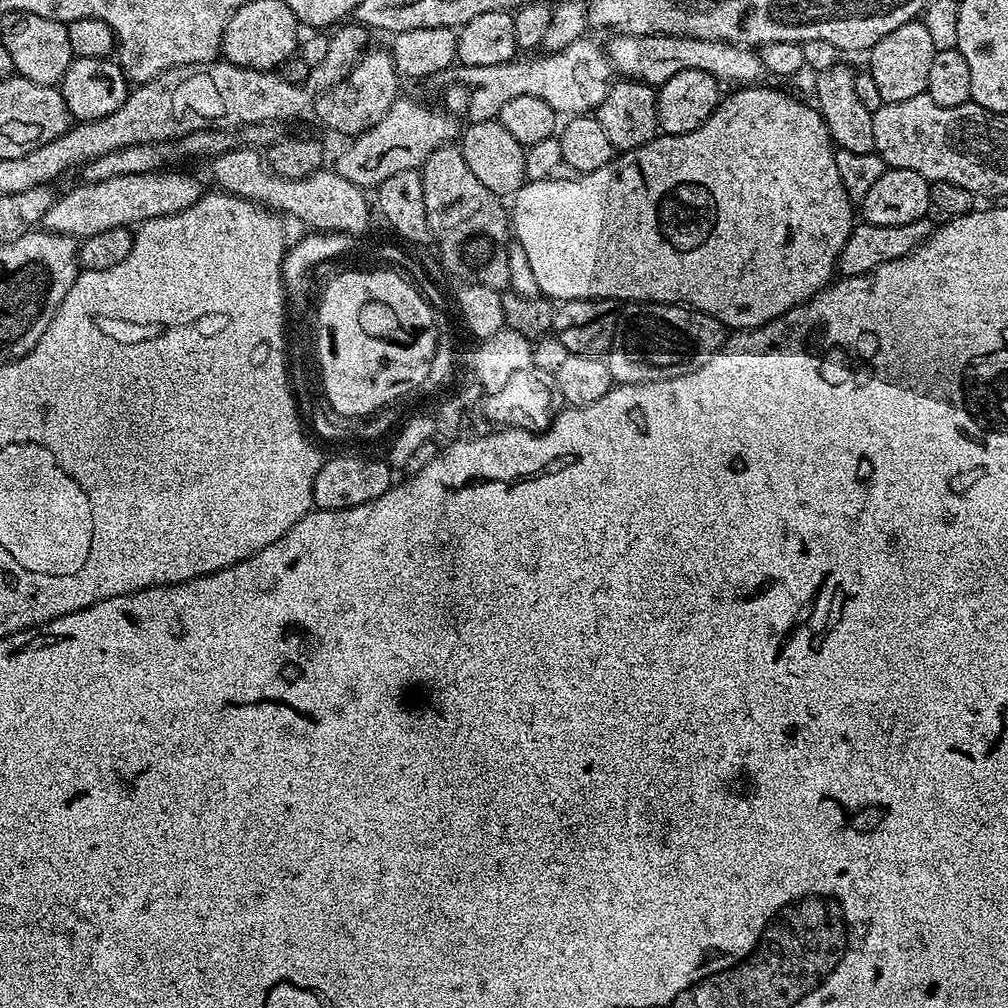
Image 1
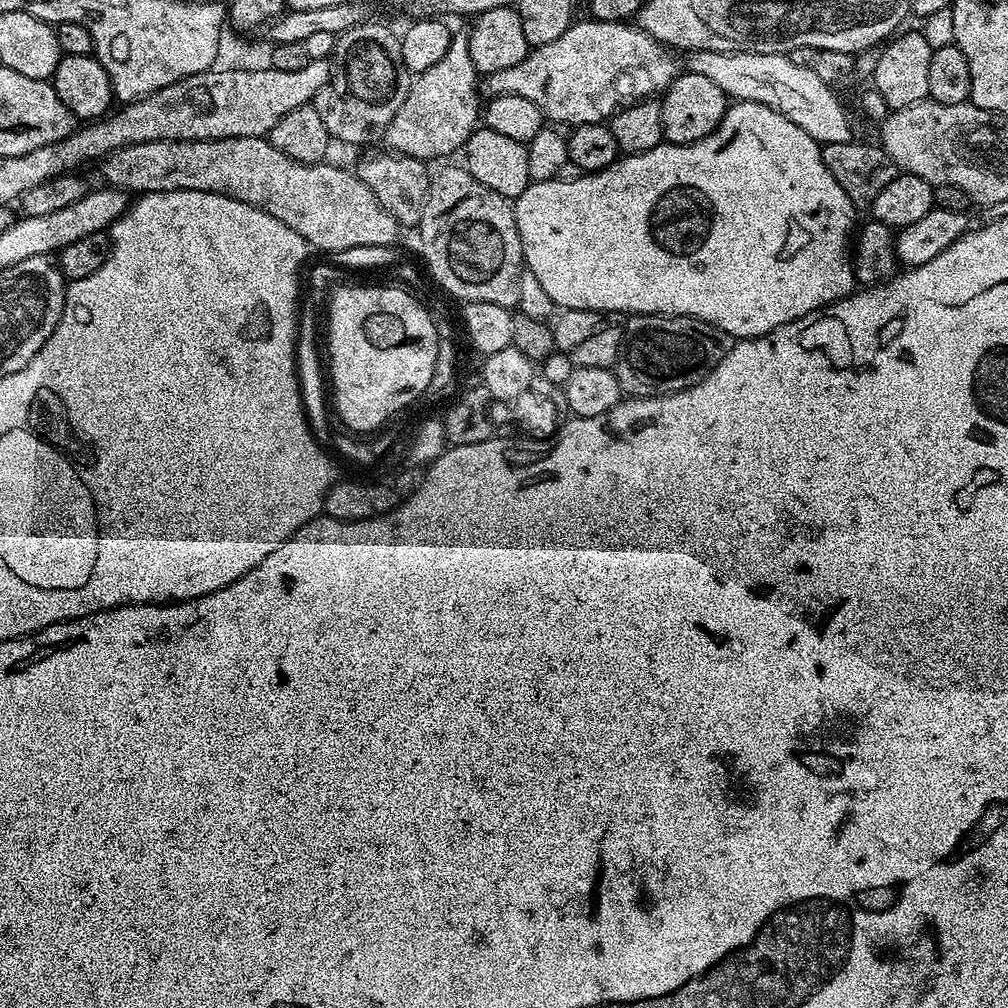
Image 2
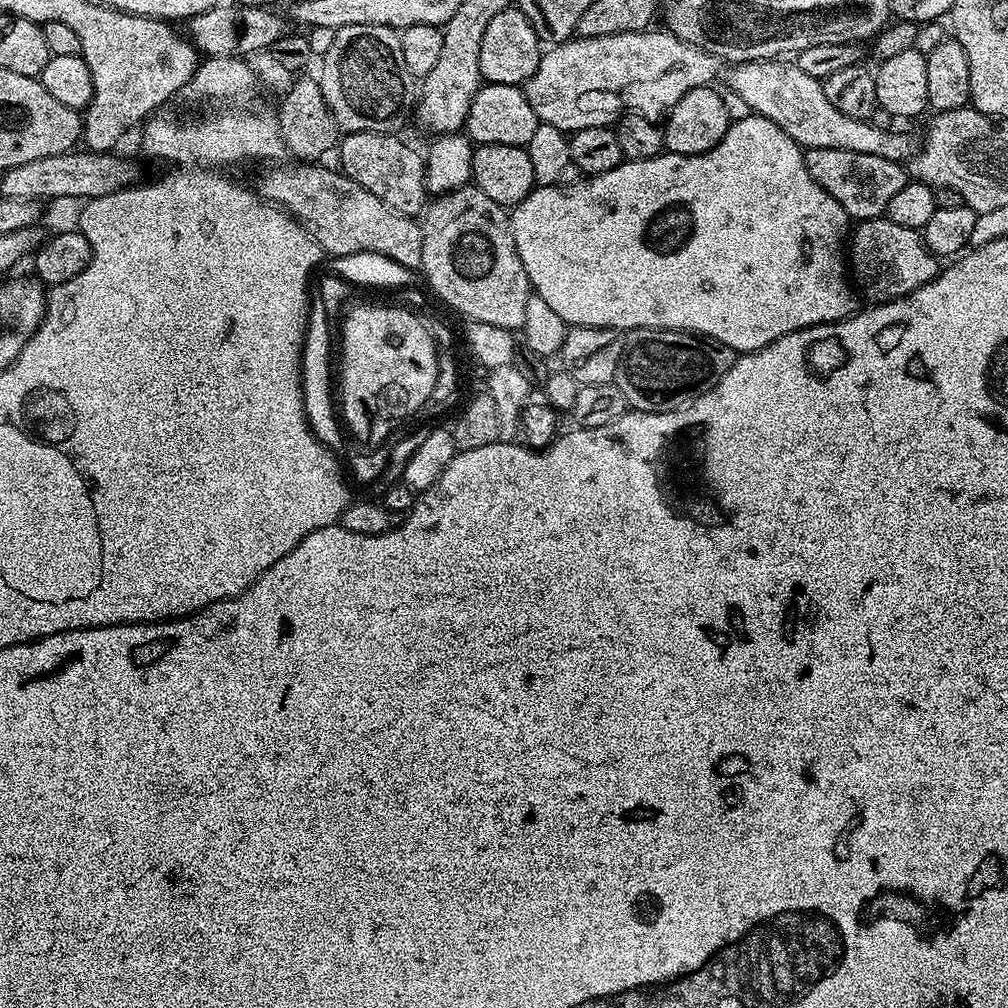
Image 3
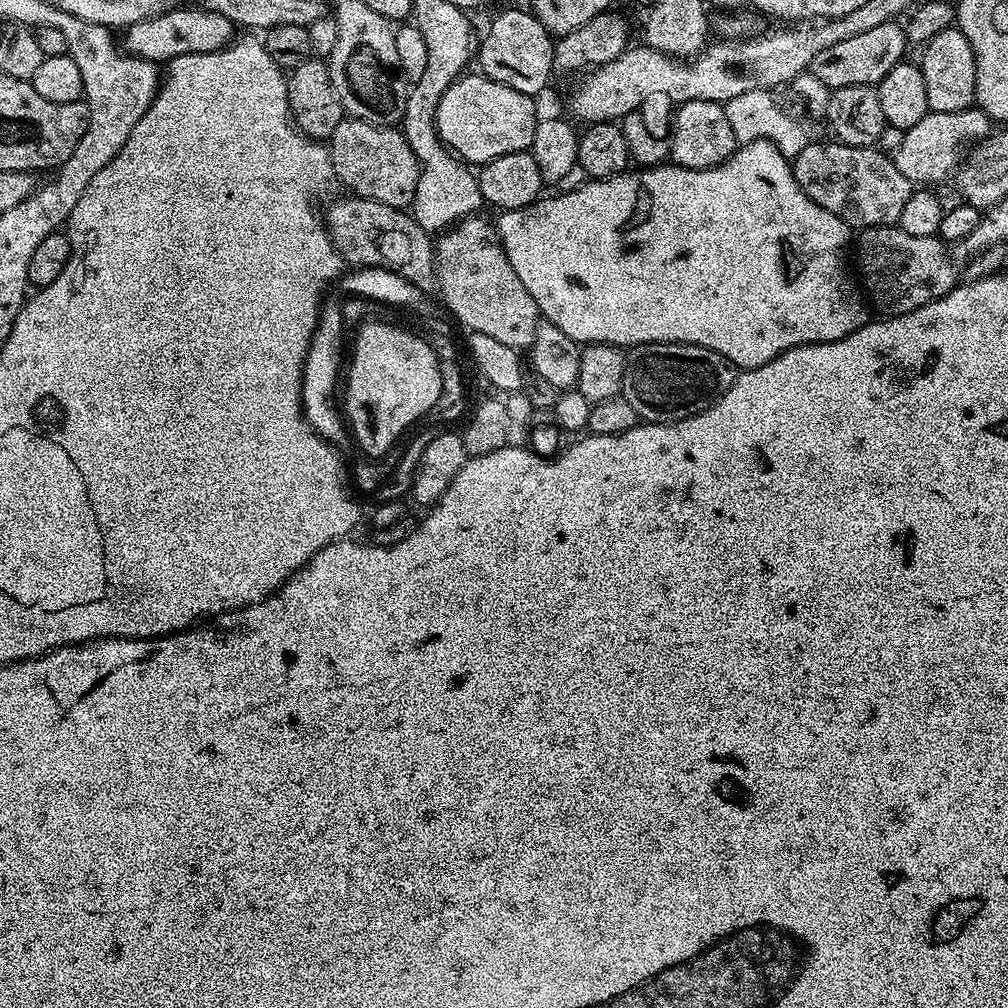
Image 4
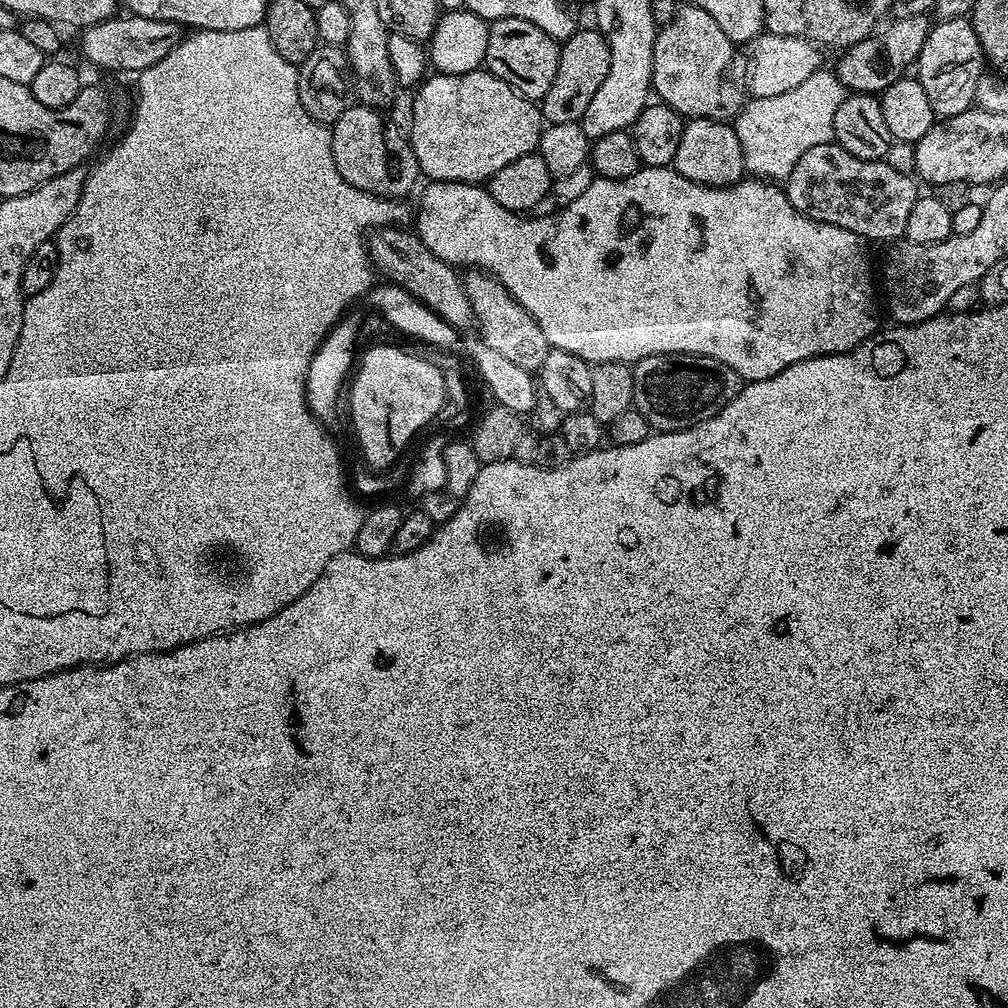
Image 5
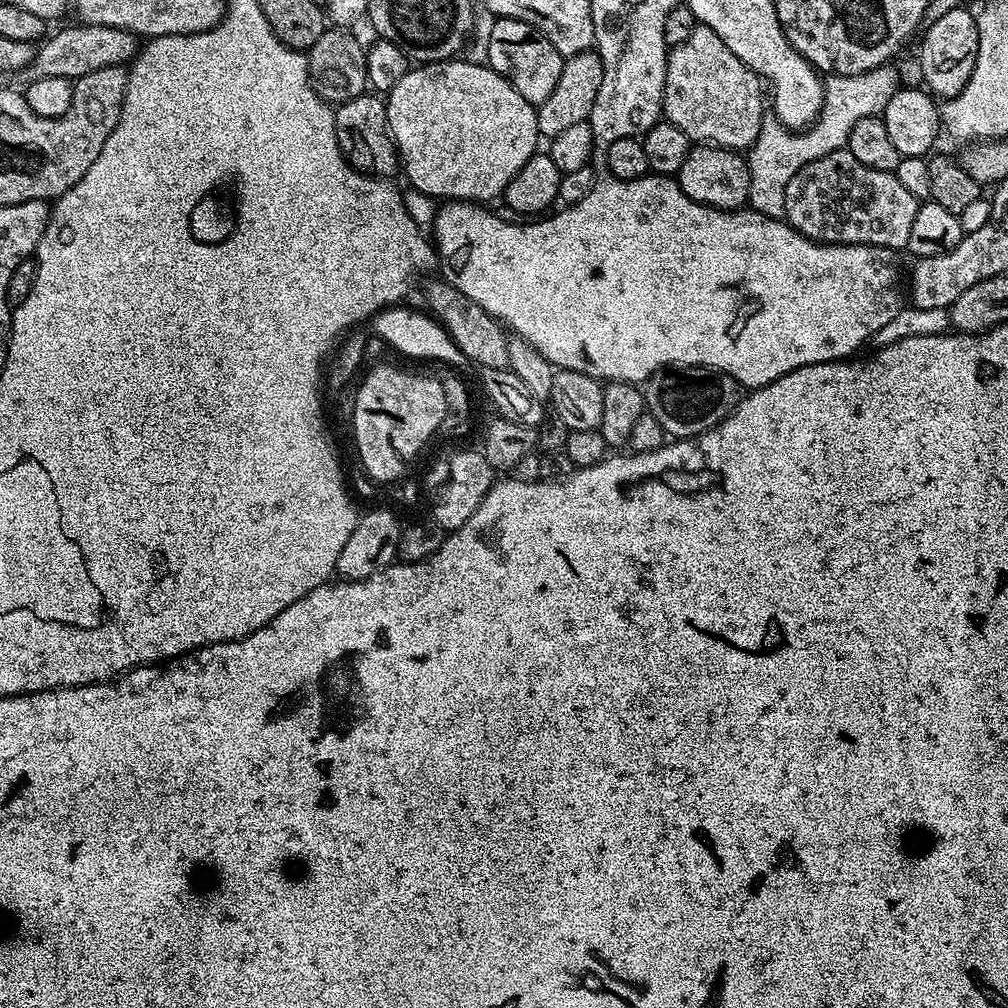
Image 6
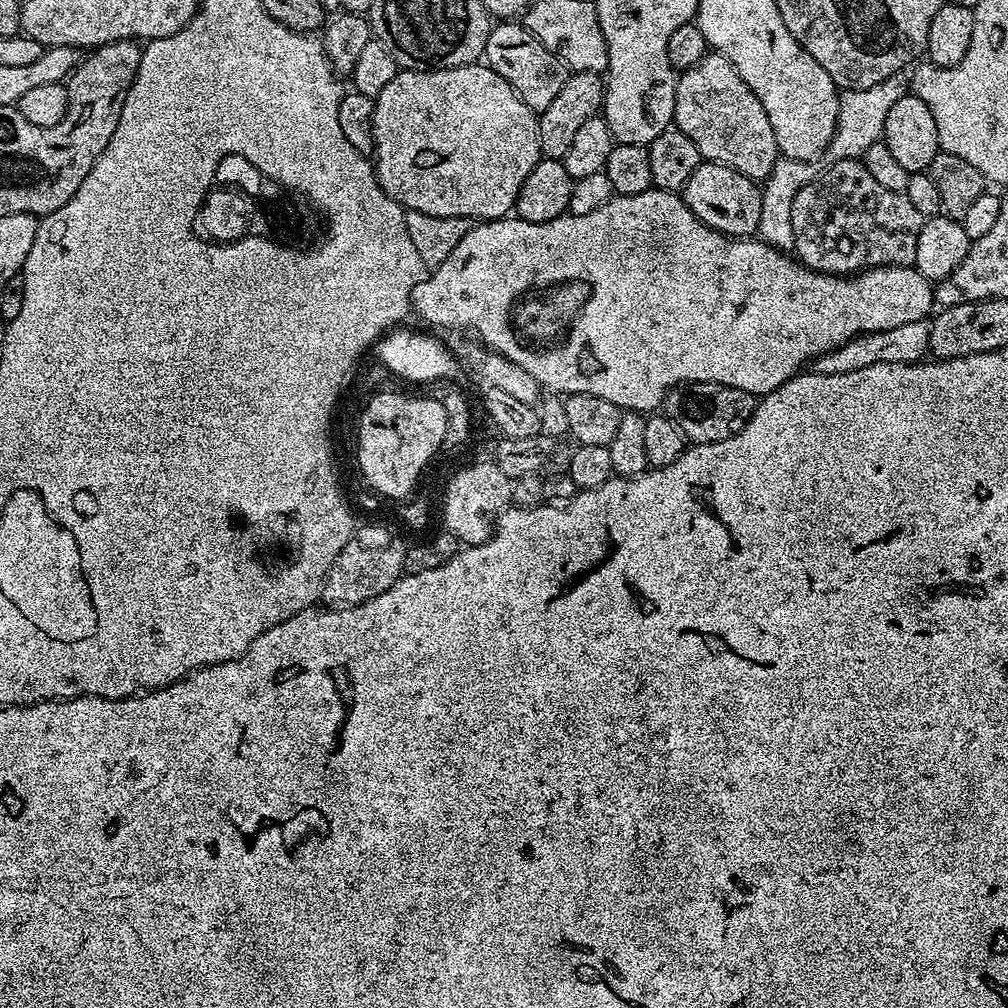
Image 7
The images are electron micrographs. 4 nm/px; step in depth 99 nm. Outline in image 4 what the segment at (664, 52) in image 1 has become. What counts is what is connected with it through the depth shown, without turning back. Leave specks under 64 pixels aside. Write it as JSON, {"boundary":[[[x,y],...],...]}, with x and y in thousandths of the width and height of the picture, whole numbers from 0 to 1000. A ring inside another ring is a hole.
{"boundary":[[[970,105],[950,109],[949,112],[921,110],[915,121],[897,128],[895,145],[891,145],[884,156],[891,169],[895,169],[906,184],[929,185],[939,180],[951,168],[961,148],[983,135],[985,130],[986,120]]]}

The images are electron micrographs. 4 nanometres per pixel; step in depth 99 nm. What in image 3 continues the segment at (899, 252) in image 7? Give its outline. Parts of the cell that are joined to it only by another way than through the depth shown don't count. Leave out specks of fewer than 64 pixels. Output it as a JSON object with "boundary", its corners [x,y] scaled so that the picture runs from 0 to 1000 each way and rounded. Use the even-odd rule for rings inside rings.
{"boundary":[[[804,147],[798,152],[798,160],[812,185],[826,194],[841,215],[849,220],[877,214],[883,204],[883,196],[887,196],[887,192],[891,192],[903,178],[896,162],[871,157],[871,153],[851,153],[851,149]]]}

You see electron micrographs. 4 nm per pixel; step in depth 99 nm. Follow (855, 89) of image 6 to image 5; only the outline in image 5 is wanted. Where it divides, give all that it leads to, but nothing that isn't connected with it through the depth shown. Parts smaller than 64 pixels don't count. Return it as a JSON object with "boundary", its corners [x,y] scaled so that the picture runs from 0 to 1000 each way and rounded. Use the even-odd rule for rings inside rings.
{"boundary":[[[814,69],[804,73],[796,85],[788,85],[788,89],[780,89],[780,93],[768,93],[768,97],[746,97],[735,106],[728,116],[728,126],[732,133],[732,141],[736,141],[738,166],[747,176],[757,177],[763,181],[781,180],[784,169],[808,145],[815,145],[826,138],[827,113],[831,105],[835,105],[839,88],[831,78],[828,70]]]}

